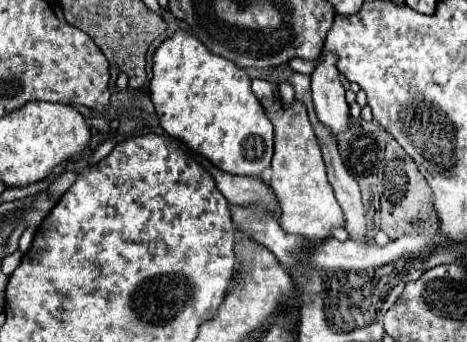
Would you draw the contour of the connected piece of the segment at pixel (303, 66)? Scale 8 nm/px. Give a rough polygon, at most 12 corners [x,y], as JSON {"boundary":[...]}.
{"boundary":[[299,57],[289,61],[287,65],[297,73],[311,75],[317,61],[301,61]]}

